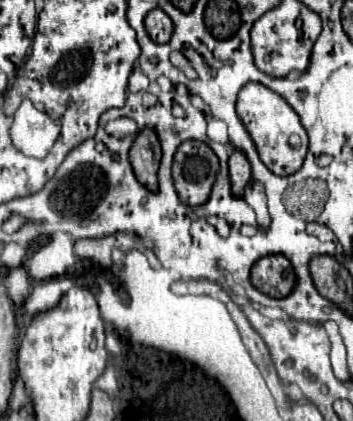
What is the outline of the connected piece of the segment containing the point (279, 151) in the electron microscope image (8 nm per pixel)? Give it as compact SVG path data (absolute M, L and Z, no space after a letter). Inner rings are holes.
M248 82L238 94L236 110L258 148L260 160L274 174L288 176L288 174L294 174L296 170L300 170L300 166L306 158L306 152L308 152L308 134L300 122L300 116L294 112L294 108L290 108L290 104L286 104L286 100L282 96L278 96L264 84ZM292 136L296 136L296 146L292 146L292 142L290 142Z

